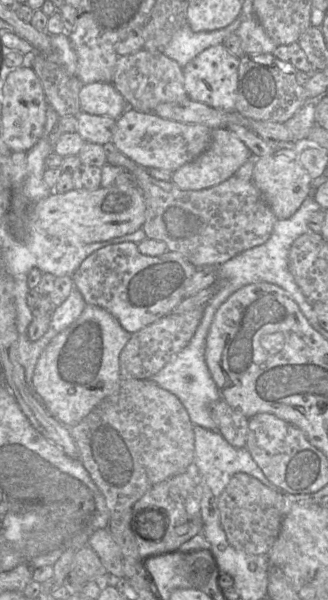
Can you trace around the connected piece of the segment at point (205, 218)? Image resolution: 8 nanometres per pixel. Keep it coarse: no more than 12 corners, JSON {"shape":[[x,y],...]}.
{"shape":[[113,142],[137,180],[142,229],[197,269],[270,238],[278,219],[252,180],[182,190]]}

